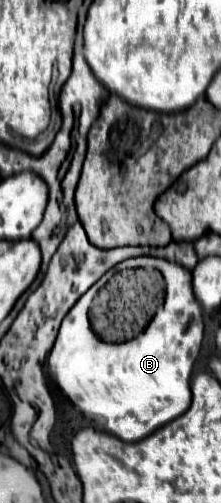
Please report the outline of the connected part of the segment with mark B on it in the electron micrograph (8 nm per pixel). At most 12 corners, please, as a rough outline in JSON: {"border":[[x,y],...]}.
{"border":[[163,258],[167,300],[131,344],[99,344],[85,294],[49,376],[125,442],[192,400],[205,330],[191,272]]}

